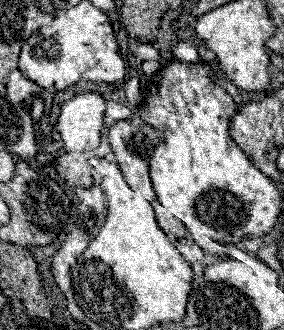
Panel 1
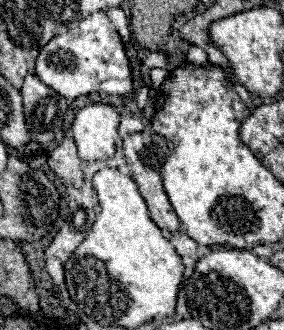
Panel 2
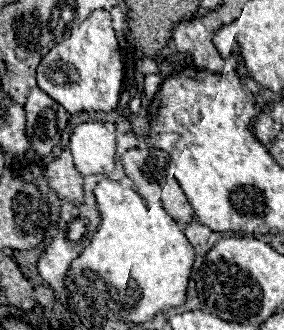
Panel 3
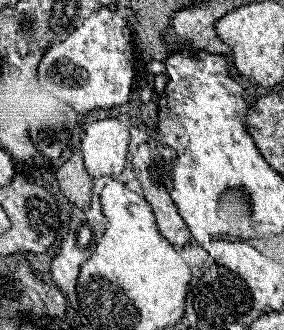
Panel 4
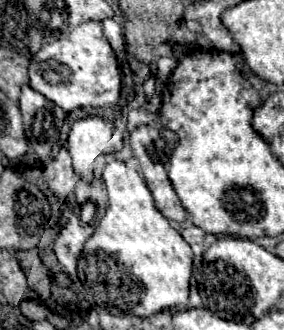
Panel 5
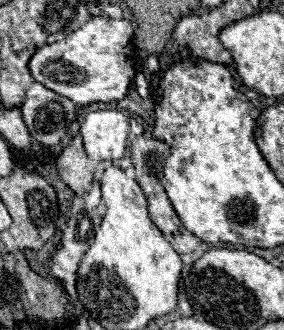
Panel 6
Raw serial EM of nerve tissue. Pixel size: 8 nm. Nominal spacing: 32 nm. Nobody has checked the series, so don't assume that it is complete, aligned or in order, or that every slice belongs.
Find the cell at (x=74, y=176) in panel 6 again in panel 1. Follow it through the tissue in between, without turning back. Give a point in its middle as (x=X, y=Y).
(x=72, y=165)

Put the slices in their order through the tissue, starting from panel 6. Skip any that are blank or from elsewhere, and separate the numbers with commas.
6, 4, 3, 5, 2, 1

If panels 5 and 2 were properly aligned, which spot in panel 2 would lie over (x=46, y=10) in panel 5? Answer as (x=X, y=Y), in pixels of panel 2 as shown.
(x=56, y=1)

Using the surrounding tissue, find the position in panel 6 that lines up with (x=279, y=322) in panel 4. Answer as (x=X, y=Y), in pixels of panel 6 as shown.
(x=283, y=329)

